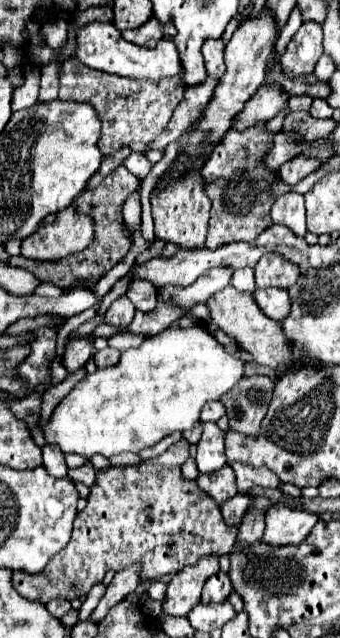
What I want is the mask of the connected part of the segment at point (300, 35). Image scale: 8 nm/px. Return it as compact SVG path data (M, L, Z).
M303 22L287 44L285 54L281 56L283 74L301 76L313 72L317 60L321 58L321 24Z

